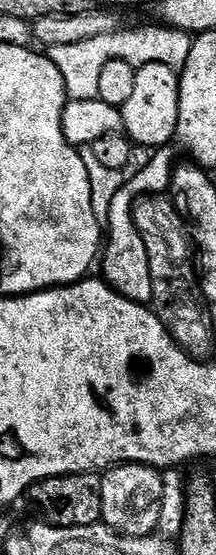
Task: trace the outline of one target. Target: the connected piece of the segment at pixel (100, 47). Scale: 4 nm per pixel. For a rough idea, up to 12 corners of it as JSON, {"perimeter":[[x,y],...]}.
{"perimeter":[[159,24],[50,47],[69,100],[98,99],[113,59],[180,71],[192,35]]}

